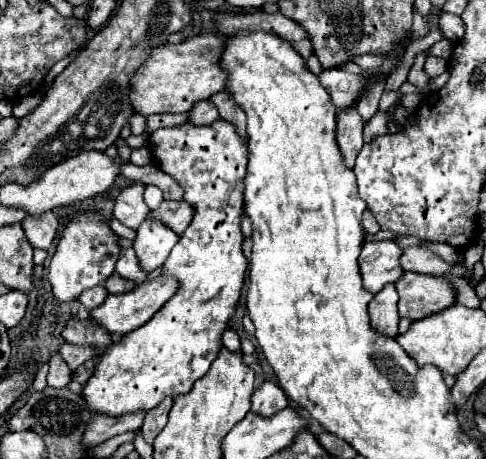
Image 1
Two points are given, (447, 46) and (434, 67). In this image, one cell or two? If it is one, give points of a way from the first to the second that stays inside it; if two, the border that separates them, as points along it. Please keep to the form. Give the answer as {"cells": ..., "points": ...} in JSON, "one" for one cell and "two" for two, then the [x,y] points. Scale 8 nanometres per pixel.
{"cells":"two","points":[[427,55],[436,56],[437,58],[444,58],[445,60],[449,61]]}

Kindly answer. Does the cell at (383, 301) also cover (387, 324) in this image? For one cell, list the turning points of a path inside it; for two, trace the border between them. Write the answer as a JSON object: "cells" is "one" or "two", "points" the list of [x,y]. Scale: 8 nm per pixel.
{"cells":"one","points":[[387,310]]}

